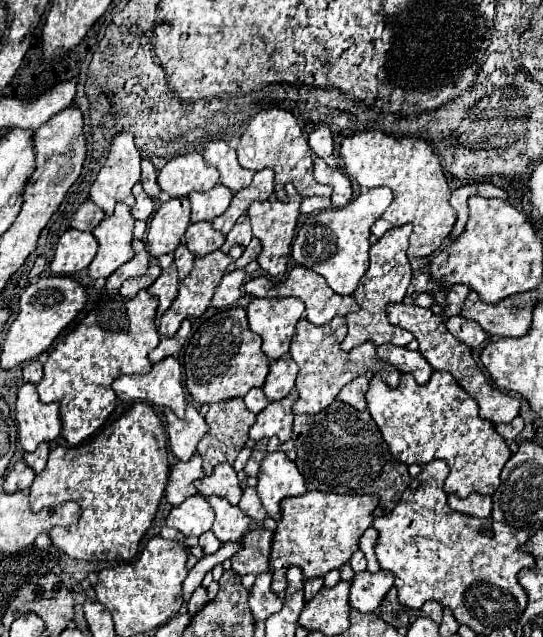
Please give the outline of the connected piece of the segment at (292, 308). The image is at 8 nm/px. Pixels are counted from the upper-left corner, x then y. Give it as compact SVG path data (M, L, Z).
M253 299L247 307L249 329L263 339L263 353L275 361L289 353L295 325L303 317L301 299Z

